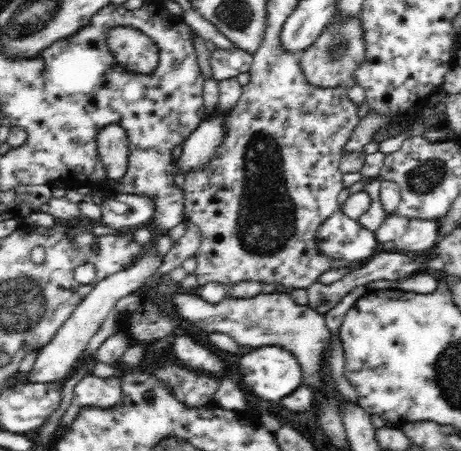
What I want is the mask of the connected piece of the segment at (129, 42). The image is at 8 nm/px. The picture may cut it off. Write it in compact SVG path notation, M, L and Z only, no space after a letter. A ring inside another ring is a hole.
M115 27L107 33L107 43L114 58L127 70L151 74L158 65L157 44L139 29Z

